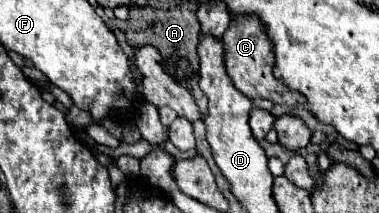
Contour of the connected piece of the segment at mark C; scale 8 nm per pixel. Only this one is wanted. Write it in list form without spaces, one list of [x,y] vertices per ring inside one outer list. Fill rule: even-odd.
[[[248,16],[244,20],[234,20],[228,28],[228,32],[224,32],[224,38],[222,38],[222,44],[224,44],[224,60],[226,60],[226,72],[228,76],[232,78],[232,84],[250,100],[256,100],[256,98],[266,98],[274,104],[286,104],[286,106],[298,106],[298,104],[304,104],[304,98],[282,86],[274,76],[272,76],[272,48],[270,48],[270,42],[262,30],[262,24],[254,18],[254,16]]]

